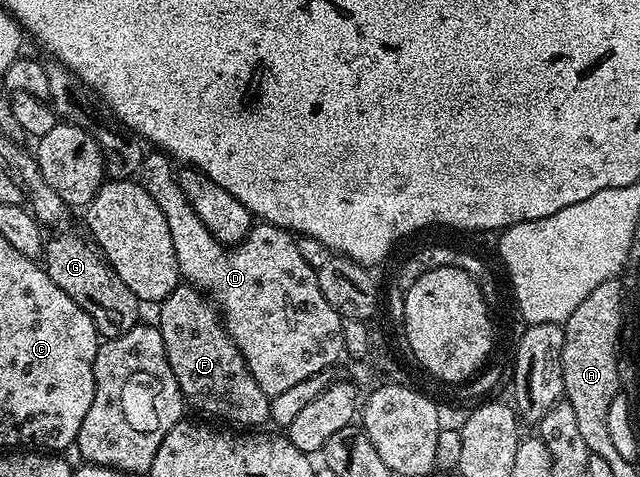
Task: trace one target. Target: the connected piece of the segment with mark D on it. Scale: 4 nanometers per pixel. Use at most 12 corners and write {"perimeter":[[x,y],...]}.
{"perimeter":[[165,152],[143,186],[181,278],[270,397],[342,358],[343,316],[297,239],[226,245]]}

